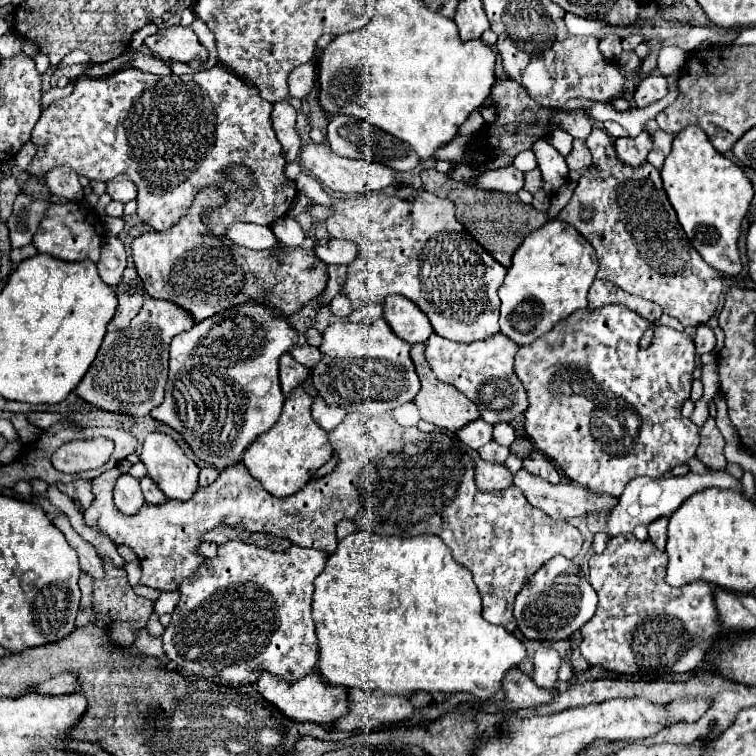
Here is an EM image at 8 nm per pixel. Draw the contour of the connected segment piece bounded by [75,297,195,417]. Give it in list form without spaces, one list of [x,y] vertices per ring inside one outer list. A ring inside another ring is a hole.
[[[149,297],[123,331],[111,331],[105,335],[93,367],[85,373],[75,393],[107,411],[129,413],[135,417],[147,415],[165,397],[171,339],[181,331],[189,331],[193,325],[195,321],[191,313],[183,307]]]

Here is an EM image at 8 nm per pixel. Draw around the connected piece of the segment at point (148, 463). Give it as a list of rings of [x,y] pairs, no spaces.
[[[149,433],[145,437],[143,443],[143,451],[141,451],[141,461],[147,467],[149,477],[159,485],[159,489],[169,497],[169,499],[179,499],[179,501],[187,501],[189,497],[193,497],[193,493],[197,491],[197,477],[199,477],[199,467],[183,453],[183,449],[177,445],[177,441],[165,433]]]

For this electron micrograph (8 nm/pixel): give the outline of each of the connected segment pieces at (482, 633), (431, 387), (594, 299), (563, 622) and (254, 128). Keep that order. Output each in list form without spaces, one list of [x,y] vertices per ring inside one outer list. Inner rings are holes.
[[[359,529],[339,541],[337,551],[329,555],[325,569],[313,583],[319,671],[329,683],[391,695],[415,691],[449,695],[465,691],[489,699],[501,689],[505,671],[517,667],[527,655],[525,645],[513,633],[483,619],[481,597],[469,569],[453,559],[451,549],[437,535],[383,537]]]
[[[415,343],[411,347],[411,359],[413,359],[415,369],[419,371],[419,379],[421,379],[421,391],[413,399],[413,403],[419,407],[419,413],[421,413],[421,420],[417,424],[420,430],[427,433],[437,433],[442,432],[443,429],[440,427],[445,427],[449,431],[457,431],[457,429],[461,429],[461,425],[467,425],[469,421],[475,421],[479,417],[479,409],[477,409],[475,403],[471,403],[459,389],[455,389],[455,387],[439,381],[433,375],[431,367],[427,363],[427,357],[425,357],[425,345],[423,343]],[[422,419],[425,419],[425,421]],[[432,423],[439,425],[439,427]]]
[[[595,279],[591,289],[589,289],[589,307],[601,307],[605,303],[619,303],[619,305],[627,305],[629,309],[633,309],[633,305],[637,303],[637,311],[641,313],[641,303],[637,299],[633,299],[633,295],[625,293],[623,289],[619,289],[617,285],[613,285],[611,281],[603,281],[603,279]]]
[[[553,557],[525,581],[523,589],[515,597],[513,617],[527,639],[561,641],[579,631],[593,617],[595,607],[597,595],[581,567],[565,557]]]
[[[223,65],[191,75],[163,77],[139,69],[125,69],[111,73],[107,79],[79,77],[73,93],[65,99],[53,101],[37,121],[31,137],[37,147],[37,155],[29,167],[29,173],[43,175],[61,165],[67,165],[75,173],[97,181],[127,173],[127,177],[137,185],[137,215],[141,221],[151,225],[155,231],[167,231],[185,217],[201,189],[209,185],[221,187],[221,169],[231,163],[243,163],[253,171],[255,185],[249,191],[229,185],[225,191],[227,203],[207,213],[207,231],[215,237],[223,237],[229,225],[239,221],[271,225],[289,213],[289,207],[297,197],[295,183],[283,175],[285,159],[273,129],[271,109],[273,105],[263,101],[253,85],[239,79]]]

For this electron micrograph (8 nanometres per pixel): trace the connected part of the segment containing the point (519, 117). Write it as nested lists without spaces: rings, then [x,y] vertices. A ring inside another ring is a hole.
[[[497,79],[497,85],[493,85],[493,93],[489,95],[487,105],[497,109],[497,119],[493,123],[483,125],[483,129],[477,133],[475,143],[481,149],[491,149],[493,157],[483,167],[469,167],[469,165],[463,165],[463,163],[455,165],[455,169],[451,169],[449,175],[455,177],[457,181],[459,179],[467,181],[469,177],[473,177],[473,173],[479,173],[479,171],[485,171],[485,169],[491,169],[491,167],[497,169],[497,167],[505,167],[505,165],[513,163],[513,159],[519,151],[531,149],[531,143],[545,137],[557,125],[561,125],[569,135],[577,137],[577,139],[585,139],[591,133],[591,127],[593,127],[591,119],[585,115],[583,109],[565,113],[565,111],[551,111],[551,109],[545,109],[545,107],[537,107],[537,103],[533,103],[533,99],[525,93],[525,89],[519,87],[515,81],[499,81]]]

